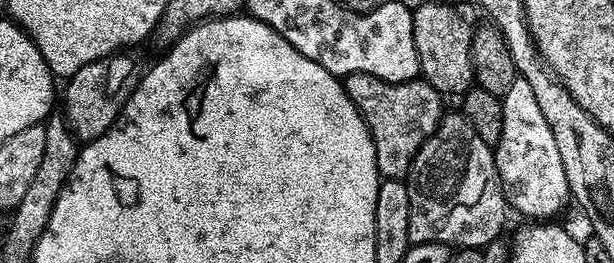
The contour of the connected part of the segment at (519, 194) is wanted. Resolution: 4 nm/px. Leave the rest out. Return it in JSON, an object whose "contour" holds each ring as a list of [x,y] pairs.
{"contour":[[[516,76],[507,92],[502,94],[503,102],[503,126],[501,127],[501,139],[493,146],[495,154],[495,166],[499,172],[499,182],[503,184],[503,193],[507,197],[508,206],[515,209],[527,219],[555,219],[559,212],[566,207],[567,201],[572,200],[569,185],[565,179],[565,173],[561,167],[561,157],[557,155],[557,147],[551,142],[549,125],[545,123],[545,117],[541,115],[541,107],[537,107],[537,95],[533,95],[533,87],[523,77]]]}

